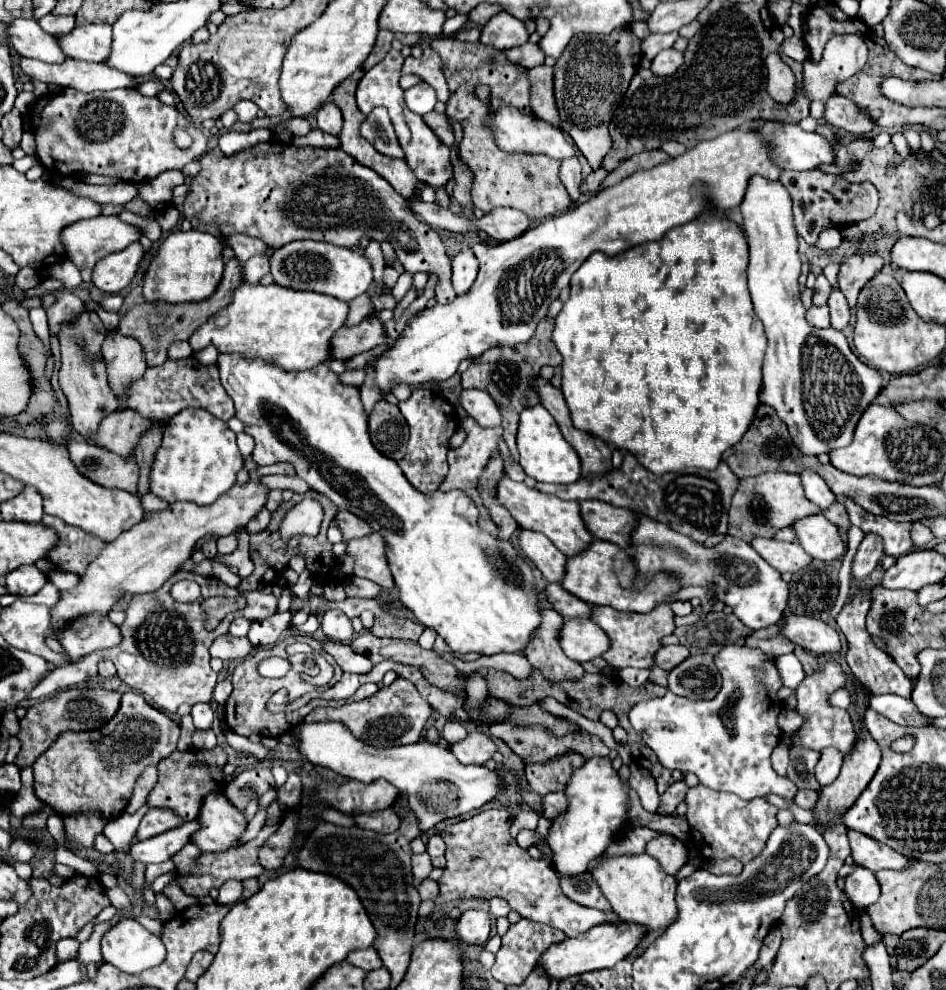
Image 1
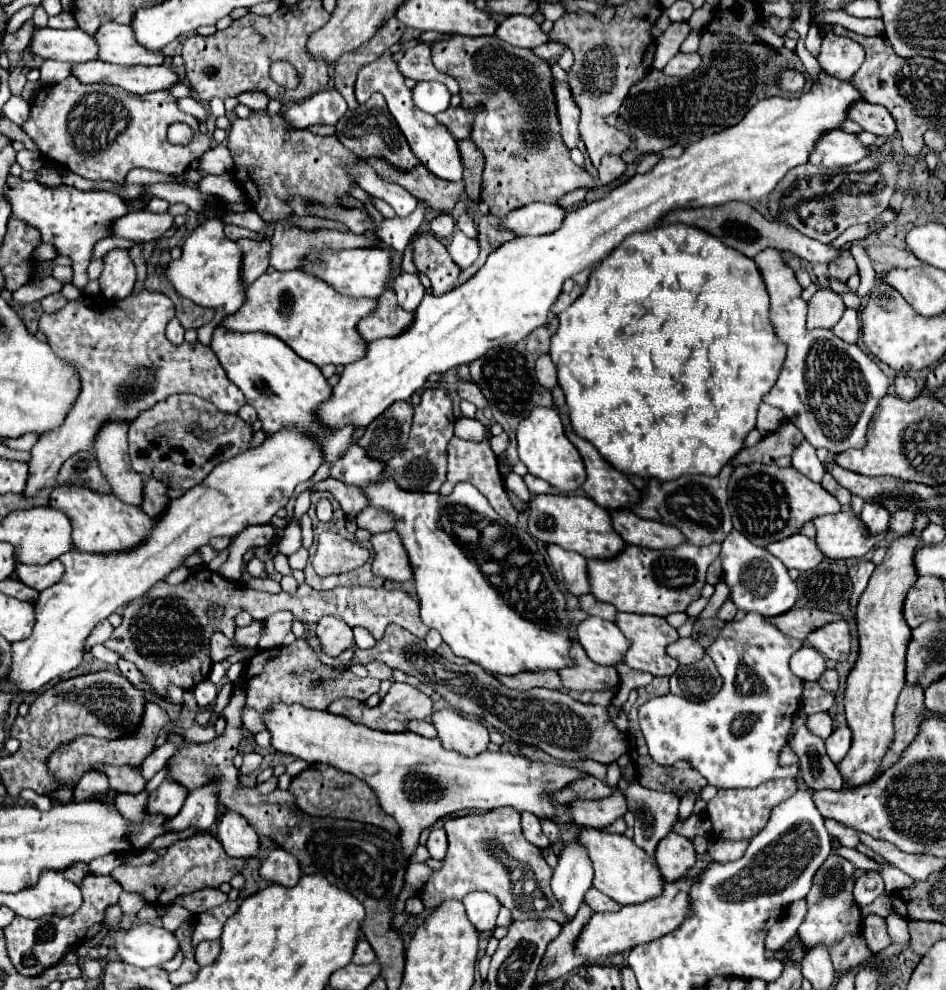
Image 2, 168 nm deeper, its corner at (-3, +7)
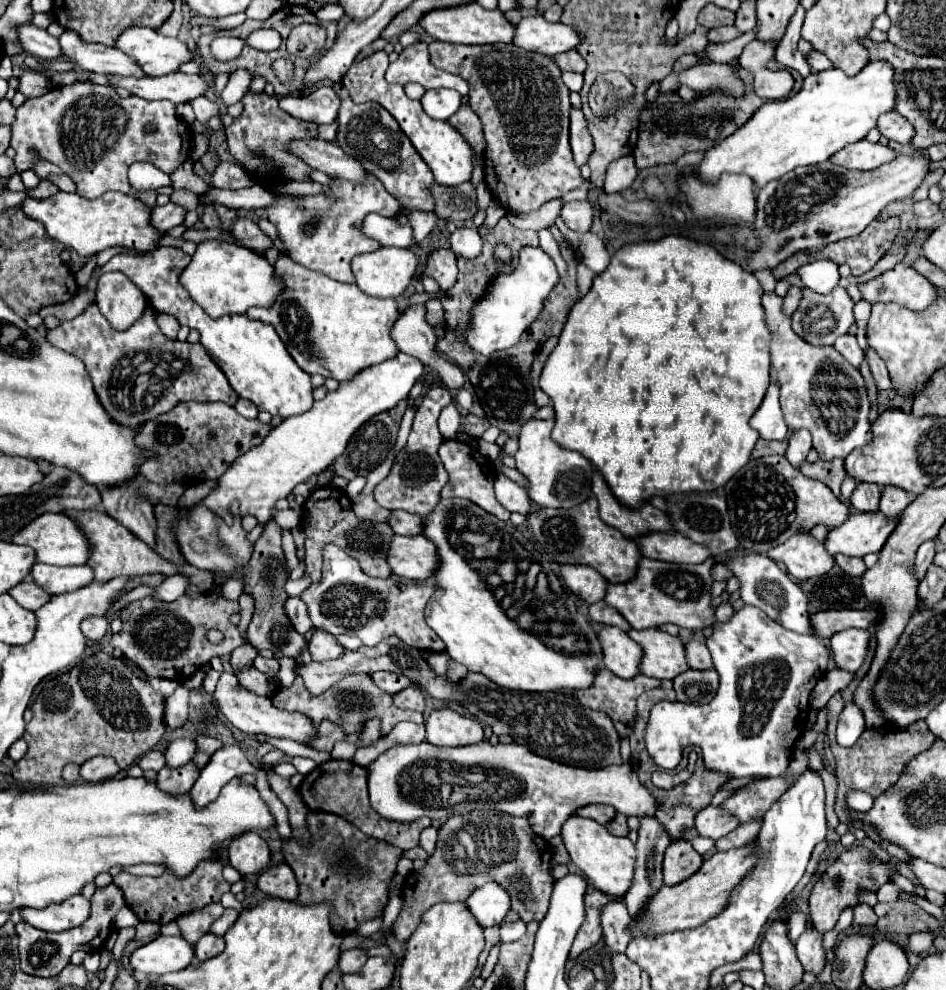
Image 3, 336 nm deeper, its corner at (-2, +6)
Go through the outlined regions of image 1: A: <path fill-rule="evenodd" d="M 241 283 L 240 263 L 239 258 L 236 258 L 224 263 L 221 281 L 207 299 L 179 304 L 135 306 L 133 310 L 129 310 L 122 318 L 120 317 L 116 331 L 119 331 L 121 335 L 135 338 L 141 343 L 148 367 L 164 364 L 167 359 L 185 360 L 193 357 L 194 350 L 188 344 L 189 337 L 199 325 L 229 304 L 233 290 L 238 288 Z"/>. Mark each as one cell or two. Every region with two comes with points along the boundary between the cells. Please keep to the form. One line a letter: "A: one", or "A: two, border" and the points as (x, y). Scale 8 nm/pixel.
A: two, border (187, 341), (175, 341), (167, 349), (168, 358)

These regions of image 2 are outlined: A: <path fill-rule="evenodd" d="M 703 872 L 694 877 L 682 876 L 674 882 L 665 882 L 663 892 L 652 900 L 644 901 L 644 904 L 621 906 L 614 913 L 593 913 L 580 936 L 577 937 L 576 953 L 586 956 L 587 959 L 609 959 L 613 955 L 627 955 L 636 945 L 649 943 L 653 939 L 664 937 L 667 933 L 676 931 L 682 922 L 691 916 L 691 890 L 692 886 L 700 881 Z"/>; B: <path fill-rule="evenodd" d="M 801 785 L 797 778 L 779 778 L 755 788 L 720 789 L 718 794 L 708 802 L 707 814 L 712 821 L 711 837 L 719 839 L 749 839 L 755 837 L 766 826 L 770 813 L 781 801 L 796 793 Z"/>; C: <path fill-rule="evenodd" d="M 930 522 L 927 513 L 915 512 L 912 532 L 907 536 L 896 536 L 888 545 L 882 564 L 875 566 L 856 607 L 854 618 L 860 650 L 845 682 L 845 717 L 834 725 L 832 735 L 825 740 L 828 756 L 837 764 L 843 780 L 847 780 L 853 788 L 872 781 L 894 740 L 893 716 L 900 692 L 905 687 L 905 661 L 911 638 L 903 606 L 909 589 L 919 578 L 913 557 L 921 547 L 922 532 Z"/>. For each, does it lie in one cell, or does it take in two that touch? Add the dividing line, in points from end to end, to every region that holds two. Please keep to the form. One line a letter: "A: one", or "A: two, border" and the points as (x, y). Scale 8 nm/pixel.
A: one
B: one
C: two, border (844, 719), (851, 730), (851, 741), (847, 753), (838, 764)

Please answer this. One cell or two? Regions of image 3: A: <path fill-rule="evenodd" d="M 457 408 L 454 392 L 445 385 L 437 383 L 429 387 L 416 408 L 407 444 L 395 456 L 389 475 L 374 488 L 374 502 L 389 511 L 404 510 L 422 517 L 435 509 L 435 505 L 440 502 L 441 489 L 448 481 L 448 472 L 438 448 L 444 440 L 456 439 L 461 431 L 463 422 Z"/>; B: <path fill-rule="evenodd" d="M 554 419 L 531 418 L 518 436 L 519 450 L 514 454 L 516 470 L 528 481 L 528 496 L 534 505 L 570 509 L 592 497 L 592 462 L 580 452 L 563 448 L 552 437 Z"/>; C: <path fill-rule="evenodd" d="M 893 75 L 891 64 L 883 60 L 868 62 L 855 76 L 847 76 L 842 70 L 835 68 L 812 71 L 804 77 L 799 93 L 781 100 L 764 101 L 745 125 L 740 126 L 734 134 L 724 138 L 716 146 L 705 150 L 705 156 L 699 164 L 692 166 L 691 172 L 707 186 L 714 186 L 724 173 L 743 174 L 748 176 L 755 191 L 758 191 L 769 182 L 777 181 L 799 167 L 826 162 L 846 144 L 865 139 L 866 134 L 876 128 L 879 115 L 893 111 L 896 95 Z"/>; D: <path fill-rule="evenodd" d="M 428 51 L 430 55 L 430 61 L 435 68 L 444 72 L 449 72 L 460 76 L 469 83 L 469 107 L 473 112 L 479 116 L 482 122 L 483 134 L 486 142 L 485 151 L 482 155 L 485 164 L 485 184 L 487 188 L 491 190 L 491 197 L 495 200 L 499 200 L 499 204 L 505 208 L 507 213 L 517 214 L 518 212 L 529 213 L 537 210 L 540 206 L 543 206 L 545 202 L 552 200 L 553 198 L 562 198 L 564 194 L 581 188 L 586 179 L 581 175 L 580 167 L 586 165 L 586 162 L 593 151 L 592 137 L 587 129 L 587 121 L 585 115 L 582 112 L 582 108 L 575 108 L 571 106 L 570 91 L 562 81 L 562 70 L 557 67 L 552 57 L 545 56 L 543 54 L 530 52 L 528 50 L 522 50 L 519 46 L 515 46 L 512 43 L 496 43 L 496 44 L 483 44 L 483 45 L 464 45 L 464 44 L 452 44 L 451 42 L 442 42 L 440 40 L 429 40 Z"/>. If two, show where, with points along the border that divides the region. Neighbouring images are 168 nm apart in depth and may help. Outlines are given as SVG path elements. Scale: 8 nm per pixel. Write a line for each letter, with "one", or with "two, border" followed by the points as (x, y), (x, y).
A: two, border (454, 402), (449, 403), (439, 413), (437, 419), (439, 433), (444, 439)
B: one
C: one
D: two, border (571, 106), (568, 113), (568, 142), (573, 160), (579, 167)

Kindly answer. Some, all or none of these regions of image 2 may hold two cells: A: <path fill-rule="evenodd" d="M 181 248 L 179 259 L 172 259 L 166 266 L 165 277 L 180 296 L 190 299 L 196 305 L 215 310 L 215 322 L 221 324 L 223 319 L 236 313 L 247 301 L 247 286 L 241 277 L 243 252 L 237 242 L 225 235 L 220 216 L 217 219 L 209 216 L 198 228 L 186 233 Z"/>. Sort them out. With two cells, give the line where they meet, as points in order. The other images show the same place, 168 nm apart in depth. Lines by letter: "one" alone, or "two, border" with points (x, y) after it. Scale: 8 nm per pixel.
A: one

